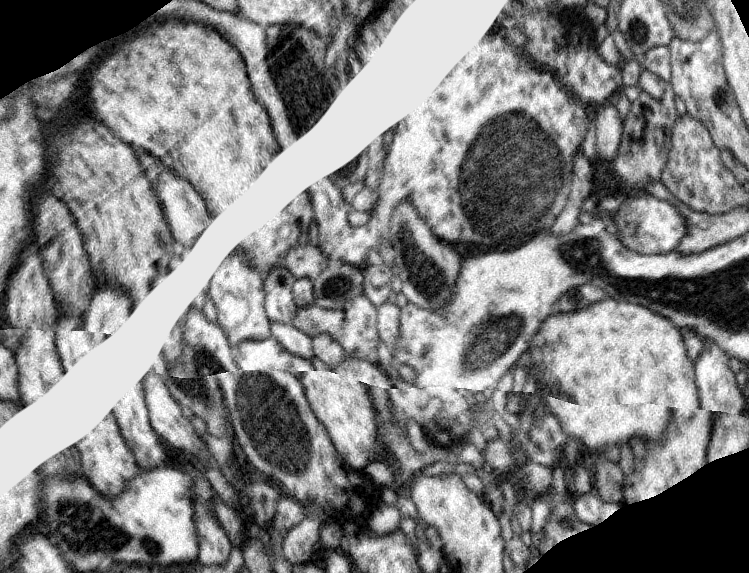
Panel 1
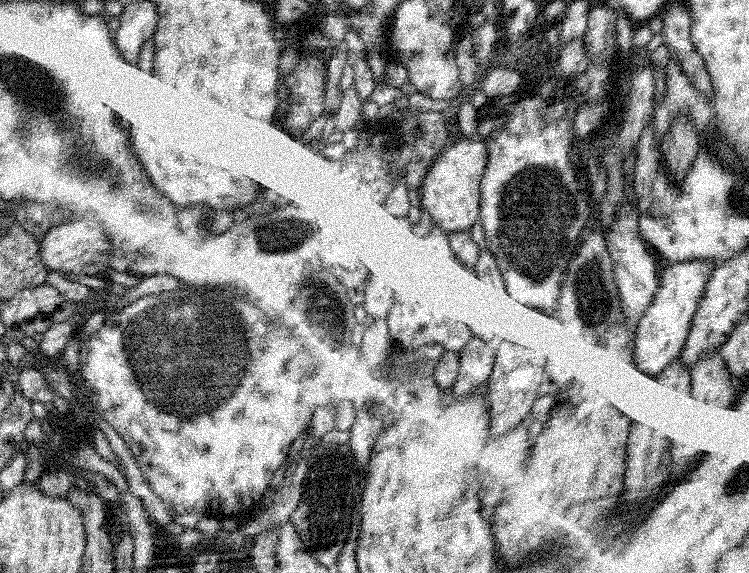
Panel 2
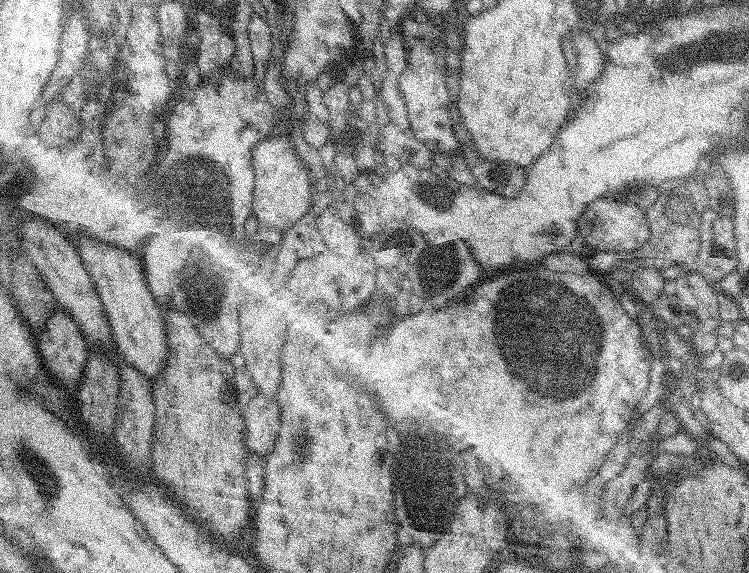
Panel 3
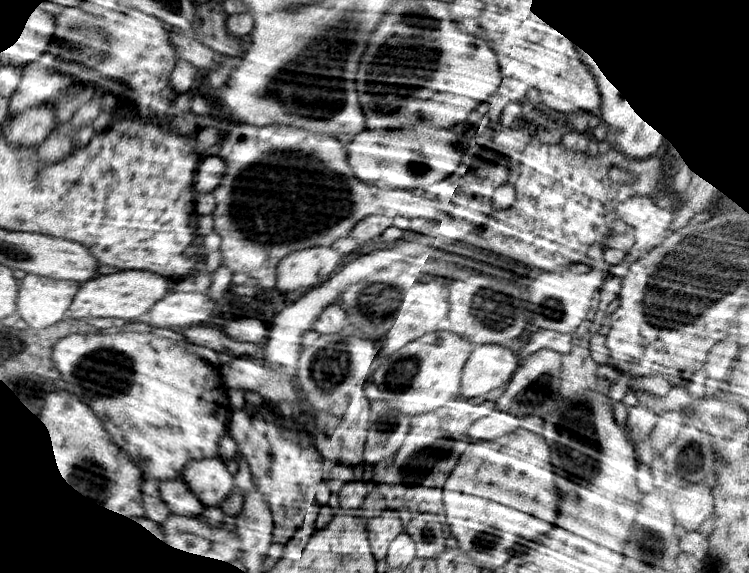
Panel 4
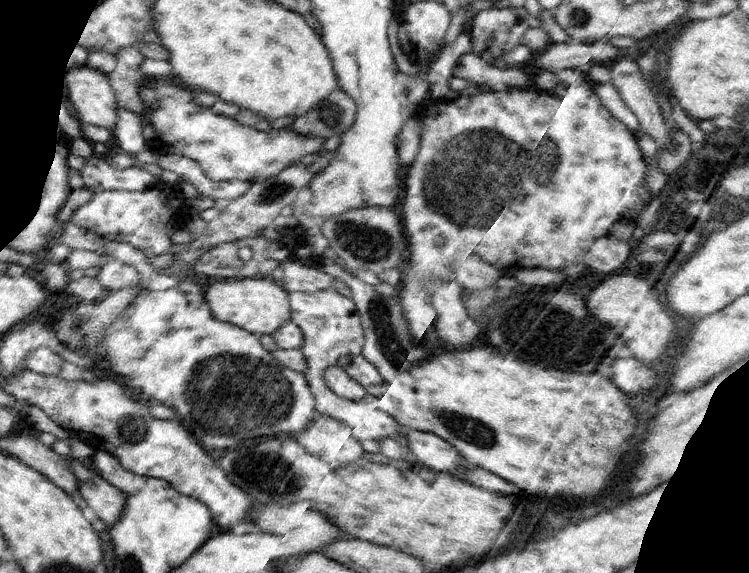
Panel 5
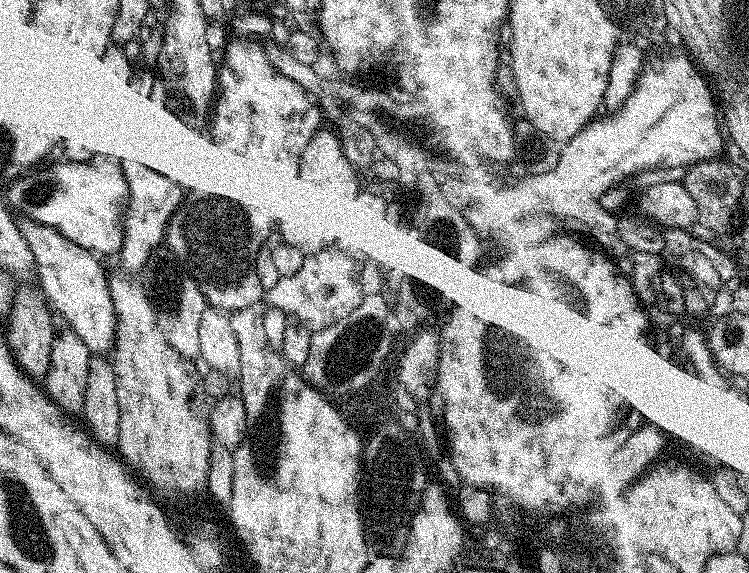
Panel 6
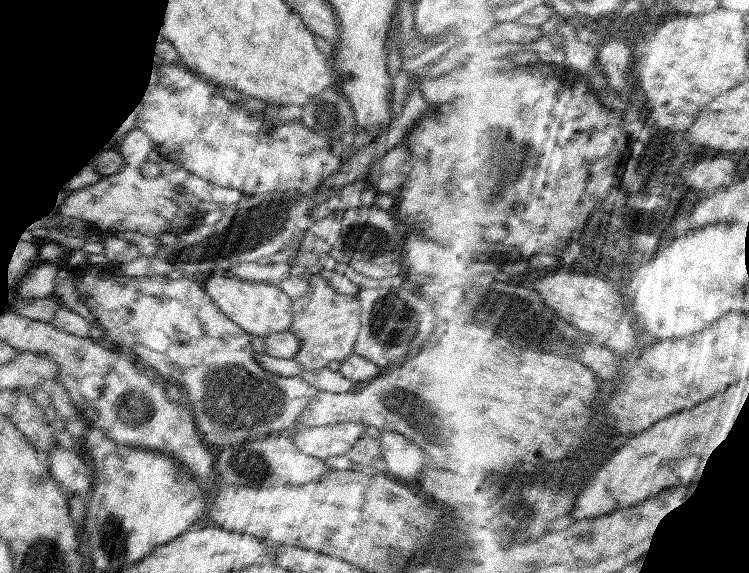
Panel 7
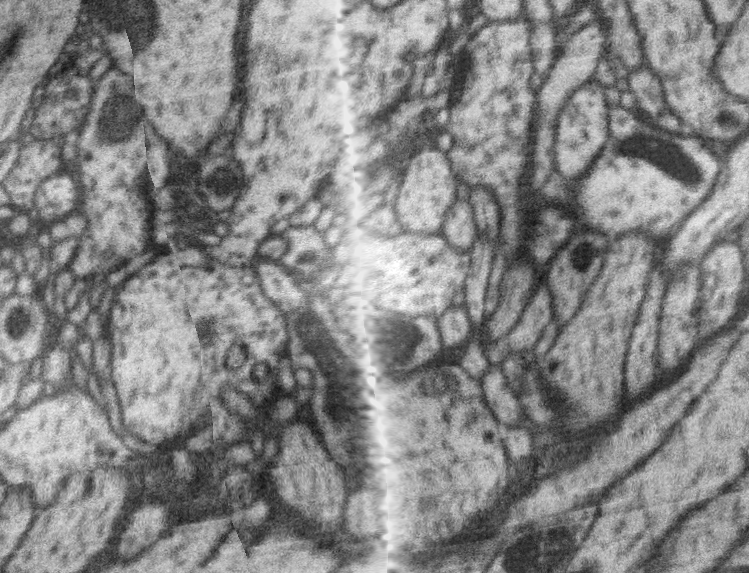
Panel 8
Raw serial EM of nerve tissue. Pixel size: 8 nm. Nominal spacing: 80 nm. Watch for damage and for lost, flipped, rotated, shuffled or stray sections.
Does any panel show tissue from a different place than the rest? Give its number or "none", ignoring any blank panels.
4

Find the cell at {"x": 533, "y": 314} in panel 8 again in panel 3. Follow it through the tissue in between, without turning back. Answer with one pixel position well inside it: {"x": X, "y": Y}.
{"x": 263, "y": 327}

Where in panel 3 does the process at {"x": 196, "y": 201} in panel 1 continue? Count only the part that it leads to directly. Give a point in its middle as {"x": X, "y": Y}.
{"x": 263, "y": 417}

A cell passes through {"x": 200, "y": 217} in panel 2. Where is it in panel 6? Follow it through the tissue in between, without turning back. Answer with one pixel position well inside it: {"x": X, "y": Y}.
{"x": 540, "y": 153}

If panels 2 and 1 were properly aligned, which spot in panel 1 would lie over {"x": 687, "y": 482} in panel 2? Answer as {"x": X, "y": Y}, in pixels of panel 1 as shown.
{"x": 18, "y": 264}

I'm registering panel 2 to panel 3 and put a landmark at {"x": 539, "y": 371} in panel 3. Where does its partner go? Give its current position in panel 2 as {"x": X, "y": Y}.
{"x": 202, "y": 388}

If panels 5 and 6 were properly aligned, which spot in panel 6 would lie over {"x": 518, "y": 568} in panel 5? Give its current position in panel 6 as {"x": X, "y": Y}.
{"x": 152, "y": 539}

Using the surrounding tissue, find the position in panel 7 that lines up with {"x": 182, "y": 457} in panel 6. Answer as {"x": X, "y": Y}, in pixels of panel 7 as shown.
{"x": 426, "y": 526}

